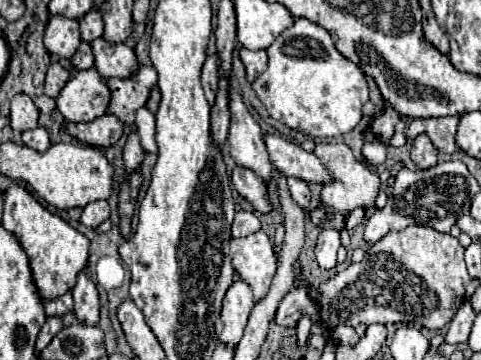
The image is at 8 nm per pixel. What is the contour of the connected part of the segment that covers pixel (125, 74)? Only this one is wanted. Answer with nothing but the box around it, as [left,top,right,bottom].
[91,38,139,78]

